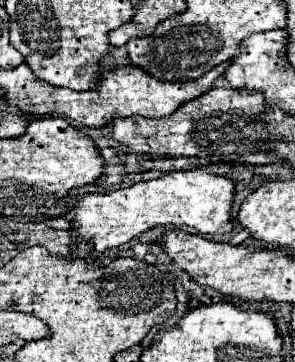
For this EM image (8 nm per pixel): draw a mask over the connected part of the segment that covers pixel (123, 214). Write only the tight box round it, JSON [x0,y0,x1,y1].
[70,171,234,253]

